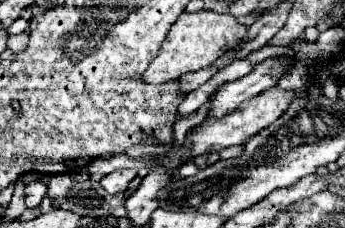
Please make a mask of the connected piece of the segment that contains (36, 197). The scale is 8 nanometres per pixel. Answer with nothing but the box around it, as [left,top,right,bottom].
[24,180,48,208]

